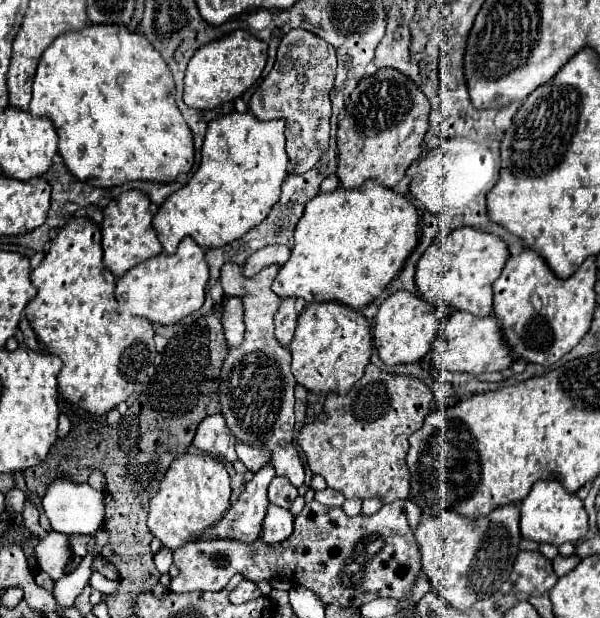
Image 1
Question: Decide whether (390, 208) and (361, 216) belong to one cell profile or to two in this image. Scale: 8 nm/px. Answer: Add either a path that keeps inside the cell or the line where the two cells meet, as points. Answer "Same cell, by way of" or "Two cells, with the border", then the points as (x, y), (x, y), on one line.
Same cell, by way of (378, 217)

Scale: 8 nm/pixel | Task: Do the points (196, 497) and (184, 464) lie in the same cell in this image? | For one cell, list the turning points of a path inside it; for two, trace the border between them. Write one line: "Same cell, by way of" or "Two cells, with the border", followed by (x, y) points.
Same cell, by way of (180, 481)

